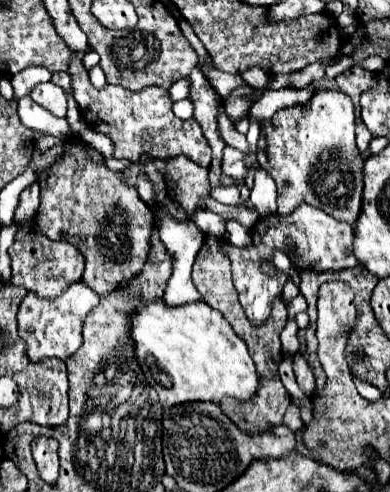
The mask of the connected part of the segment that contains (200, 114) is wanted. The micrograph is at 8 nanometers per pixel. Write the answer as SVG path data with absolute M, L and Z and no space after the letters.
M194 68L188 78L190 78L190 96L188 98L194 104L194 118L202 126L204 138L208 140L208 144L212 148L210 182L212 182L212 186L218 186L218 174L220 174L220 162L222 162L222 150L224 150L224 140L218 132L218 122L216 122L218 98L200 68Z

